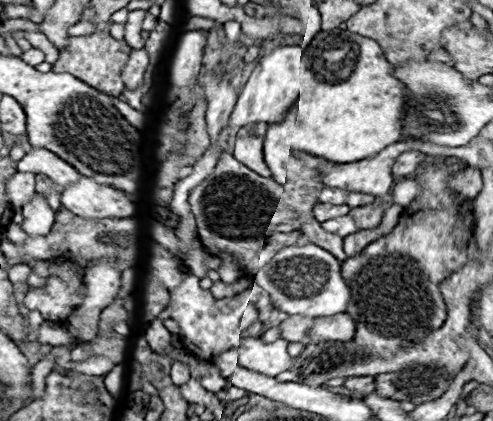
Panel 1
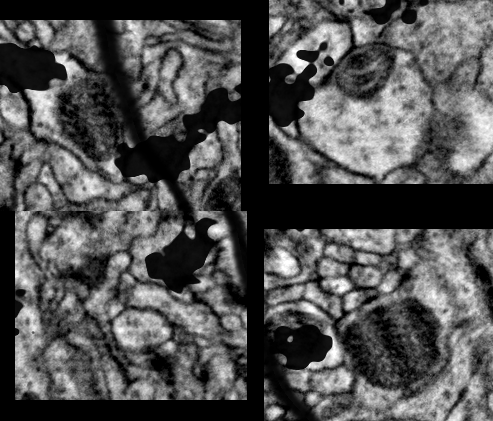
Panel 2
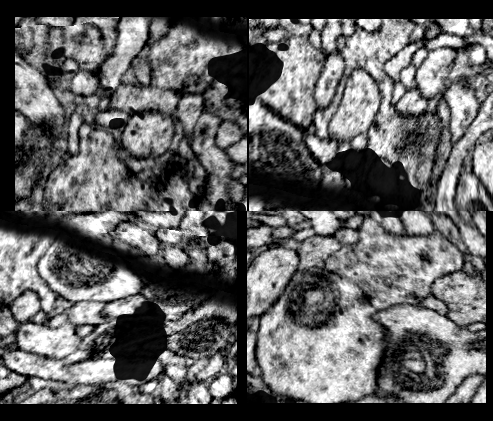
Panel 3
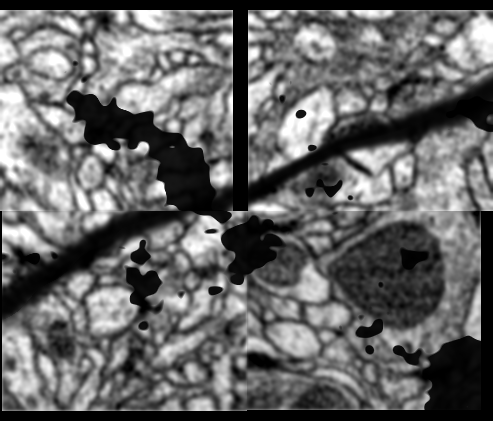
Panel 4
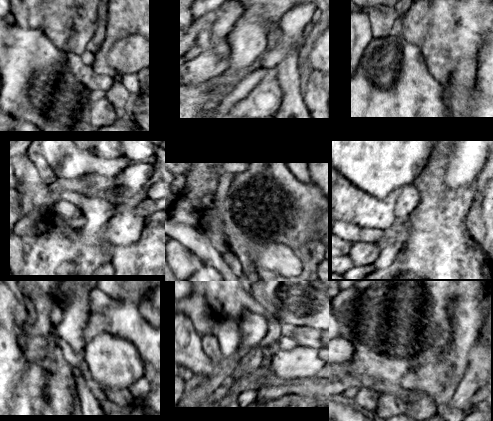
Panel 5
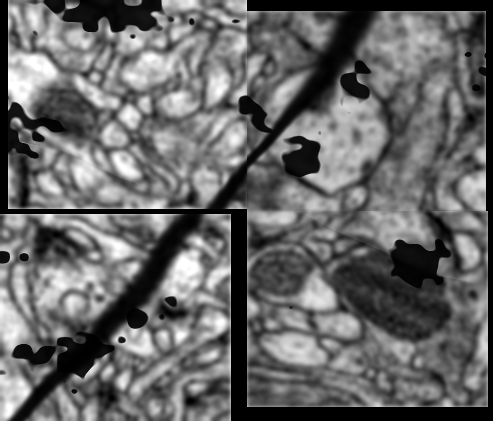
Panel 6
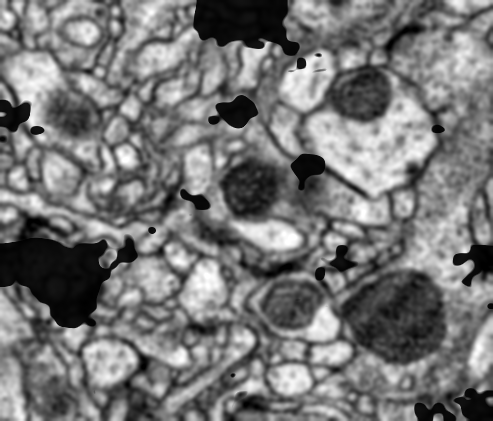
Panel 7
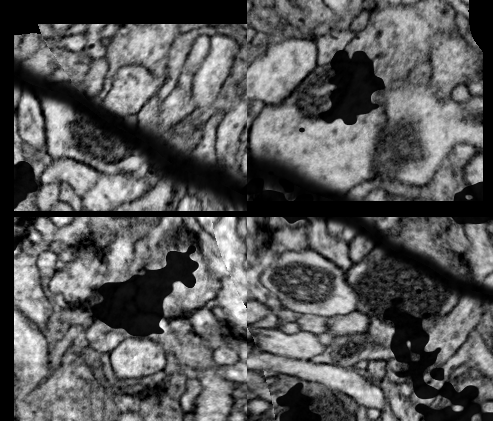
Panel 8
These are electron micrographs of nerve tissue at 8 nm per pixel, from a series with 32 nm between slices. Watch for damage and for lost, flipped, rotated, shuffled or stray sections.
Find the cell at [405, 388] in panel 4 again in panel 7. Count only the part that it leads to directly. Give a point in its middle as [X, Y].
[390, 414]

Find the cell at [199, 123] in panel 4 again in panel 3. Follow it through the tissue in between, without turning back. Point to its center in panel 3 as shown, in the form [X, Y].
[433, 75]

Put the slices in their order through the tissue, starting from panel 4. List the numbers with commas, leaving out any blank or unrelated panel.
4, 7, 6, 5, 2, 8, 1, 3

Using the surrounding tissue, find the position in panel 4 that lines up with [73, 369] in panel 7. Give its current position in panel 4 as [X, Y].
[77, 315]

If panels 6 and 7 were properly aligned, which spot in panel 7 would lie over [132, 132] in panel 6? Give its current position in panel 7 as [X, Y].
[134, 122]

